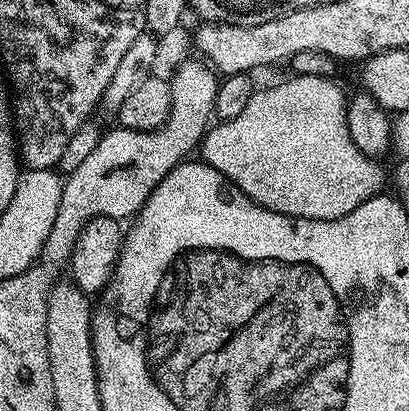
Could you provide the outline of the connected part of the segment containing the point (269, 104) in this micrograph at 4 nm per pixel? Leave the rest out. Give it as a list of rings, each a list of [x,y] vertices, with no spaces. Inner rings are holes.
[[[316,75],[312,77],[301,77],[293,79],[297,81],[285,81],[282,85],[277,85],[274,89],[258,88],[251,95],[251,99],[247,102],[247,107],[243,107],[243,112],[237,115],[231,121],[221,121],[214,124],[212,128],[205,134],[204,141],[199,146],[200,160],[206,165],[210,165],[219,171],[230,181],[239,191],[243,191],[252,199],[256,205],[260,205],[262,209],[270,209],[275,213],[282,213],[288,217],[298,217],[299,219],[313,219],[315,221],[338,221],[341,217],[345,217],[351,211],[355,211],[365,201],[376,197],[382,192],[381,185],[381,169],[376,160],[371,157],[365,157],[363,151],[359,151],[359,147],[355,147],[355,143],[349,134],[349,120],[345,117],[345,107],[347,104],[347,93],[344,93],[339,86],[333,82],[333,79],[326,79]]]

